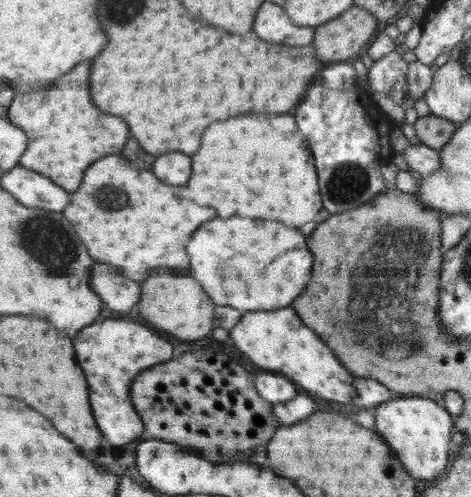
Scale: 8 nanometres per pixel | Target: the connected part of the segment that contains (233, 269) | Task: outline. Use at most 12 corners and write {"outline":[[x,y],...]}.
{"outline":[[243,216],[189,240],[217,306],[290,307],[313,256],[299,230]]}

